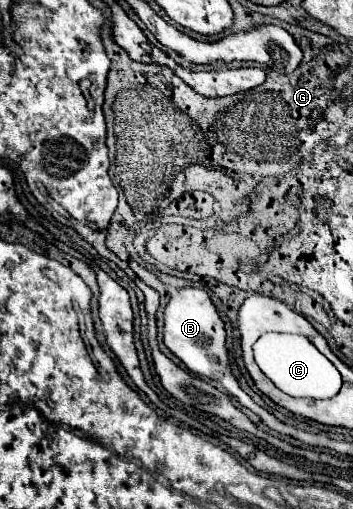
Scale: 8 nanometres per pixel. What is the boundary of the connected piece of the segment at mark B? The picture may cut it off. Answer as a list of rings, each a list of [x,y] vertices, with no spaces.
[[[181,288],[177,294],[171,296],[169,304],[165,306],[165,326],[163,326],[163,342],[165,346],[197,376],[207,376],[211,380],[215,380],[217,384],[221,384],[225,388],[225,392],[229,396],[235,396],[239,400],[241,406],[249,408],[251,412],[255,412],[263,424],[267,424],[271,430],[279,432],[279,434],[287,434],[287,436],[293,436],[297,440],[301,440],[303,444],[309,444],[309,446],[317,446],[317,448],[329,448],[329,450],[335,450],[335,440],[327,438],[327,436],[319,436],[319,434],[311,434],[311,432],[303,432],[303,430],[297,430],[293,426],[287,426],[283,422],[279,422],[273,414],[269,414],[267,410],[263,410],[261,406],[257,406],[251,396],[247,396],[235,376],[231,374],[231,368],[229,368],[229,356],[227,356],[227,348],[225,348],[225,328],[223,328],[223,320],[219,318],[209,294],[201,288]]]

